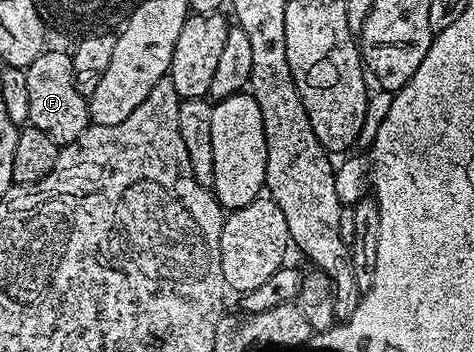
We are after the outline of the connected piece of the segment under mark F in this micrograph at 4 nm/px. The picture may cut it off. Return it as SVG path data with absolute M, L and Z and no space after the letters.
M51 49L40 53L38 59L24 70L30 90L28 125L50 135L56 145L63 147L88 129L88 98L78 95L78 87L74 87L71 56L60 49Z

